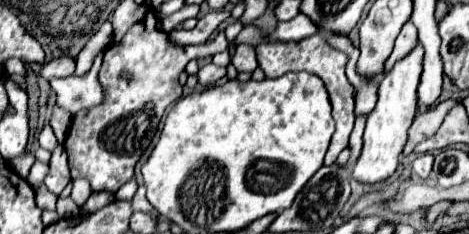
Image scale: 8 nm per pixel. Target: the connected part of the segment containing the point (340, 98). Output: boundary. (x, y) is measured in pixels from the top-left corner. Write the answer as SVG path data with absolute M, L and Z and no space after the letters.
M316 33L316 35L302 39L302 41L260 43L256 47L256 57L258 57L258 63L264 69L268 79L276 79L288 71L308 71L308 73L318 75L324 81L328 95L330 95L330 101L332 101L332 117L336 121L336 133L332 137L332 143L328 147L326 159L324 159L324 165L332 165L336 161L336 157L340 155L340 151L348 145L348 139L350 139L350 133L354 127L354 87L352 87L352 83L348 83L348 77L344 71L348 57L344 53L332 49L324 41L322 33Z

